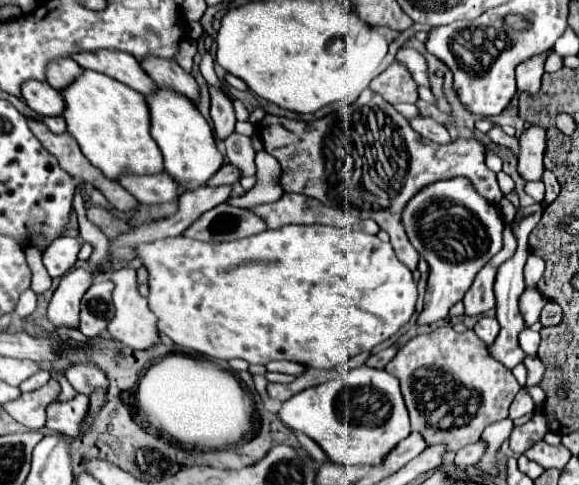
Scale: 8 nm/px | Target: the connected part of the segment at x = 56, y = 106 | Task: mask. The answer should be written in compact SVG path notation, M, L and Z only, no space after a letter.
M27 82L23 84L23 100L41 116L63 116L65 100L47 82Z

